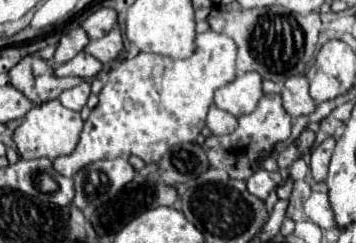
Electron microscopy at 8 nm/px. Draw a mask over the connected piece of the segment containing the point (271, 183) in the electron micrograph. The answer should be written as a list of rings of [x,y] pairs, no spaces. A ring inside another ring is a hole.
[[[258,169],[258,171],[252,173],[252,177],[246,183],[248,183],[248,191],[264,201],[268,197],[268,193],[280,185],[280,181],[282,179],[280,179],[280,173],[278,171]]]

